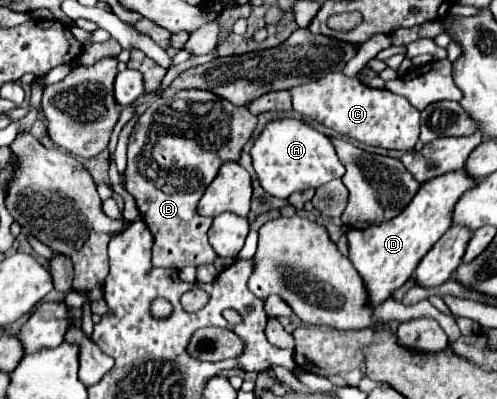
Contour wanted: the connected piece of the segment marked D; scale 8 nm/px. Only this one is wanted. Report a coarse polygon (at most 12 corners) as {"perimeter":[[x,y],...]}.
{"perimeter":[[466,169],[422,183],[398,217],[348,233],[372,305],[450,229]]}

